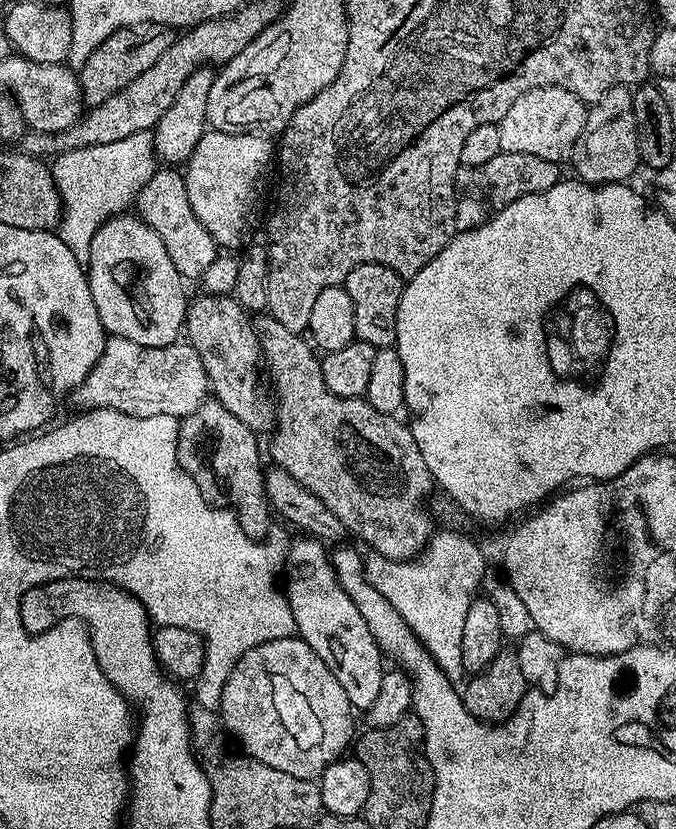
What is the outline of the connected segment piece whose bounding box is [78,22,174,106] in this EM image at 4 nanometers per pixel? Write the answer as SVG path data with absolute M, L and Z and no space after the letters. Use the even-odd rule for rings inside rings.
M154 22L126 26L118 29L114 34L110 34L110 38L106 38L106 42L102 42L102 46L98 46L98 50L94 50L94 54L90 54L90 58L86 58L86 62L78 69L80 95L85 105L91 106L106 102L106 98L110 98L110 94L122 90L122 86L134 82L134 78L138 78L138 74L150 70L150 66L154 66L154 62L158 62L161 54L165 50L170 50L173 39L173 29L166 27L165 24L155 24Z

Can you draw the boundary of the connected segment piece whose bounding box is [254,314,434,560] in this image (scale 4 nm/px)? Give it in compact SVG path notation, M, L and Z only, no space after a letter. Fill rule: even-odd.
M271 314L257 315L254 327L260 337L262 364L267 379L268 376L272 379L271 391L274 393L276 426L270 436L271 463L320 498L347 531L353 537L356 535L365 540L375 555L391 560L410 560L419 556L434 535L431 518L420 509L420 499L434 492L434 481L422 458L422 450L418 450L418 442L414 442L411 427L407 423L399 424L396 416L374 410L374 406L359 396L342 398L330 394L326 382L322 382L321 357L301 333L286 330L286 326Z

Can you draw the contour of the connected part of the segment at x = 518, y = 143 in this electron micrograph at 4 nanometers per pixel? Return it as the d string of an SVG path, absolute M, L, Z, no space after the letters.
M553 84L545 88L535 88L522 94L522 98L518 98L518 102L514 102L514 106L510 106L510 110L506 110L506 114L500 119L500 151L538 154L538 158L563 161L563 156L565 159L578 142L587 117L588 108L584 101L570 94L570 90L562 90Z

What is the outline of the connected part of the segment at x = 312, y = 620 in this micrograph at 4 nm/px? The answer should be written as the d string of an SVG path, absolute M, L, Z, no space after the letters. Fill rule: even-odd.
M302 539L289 543L286 565L286 595L299 639L305 640L310 650L330 666L330 674L334 674L338 686L346 690L353 709L367 710L382 687L385 657L374 634L370 634L370 626L366 626L366 618L358 614L358 606L354 606L346 590L340 588L329 549L319 539Z

